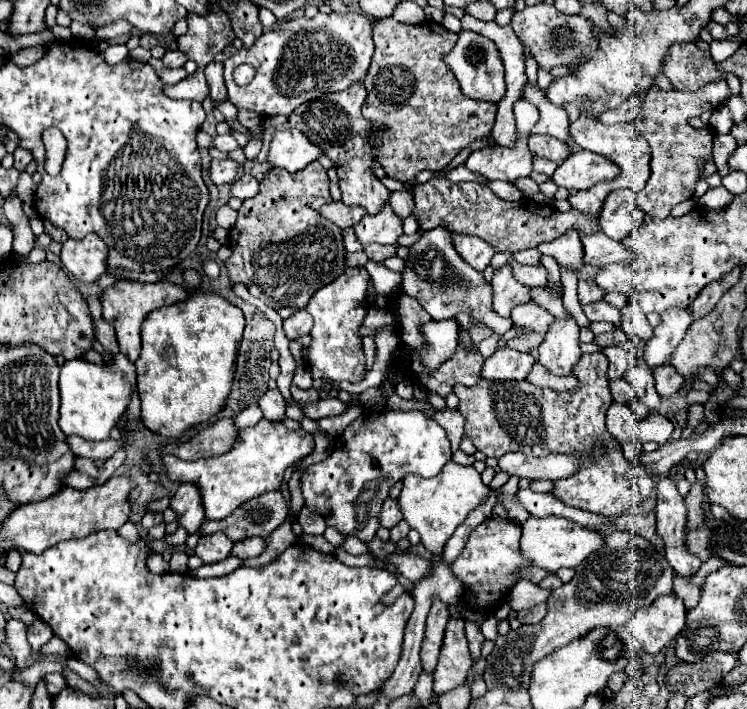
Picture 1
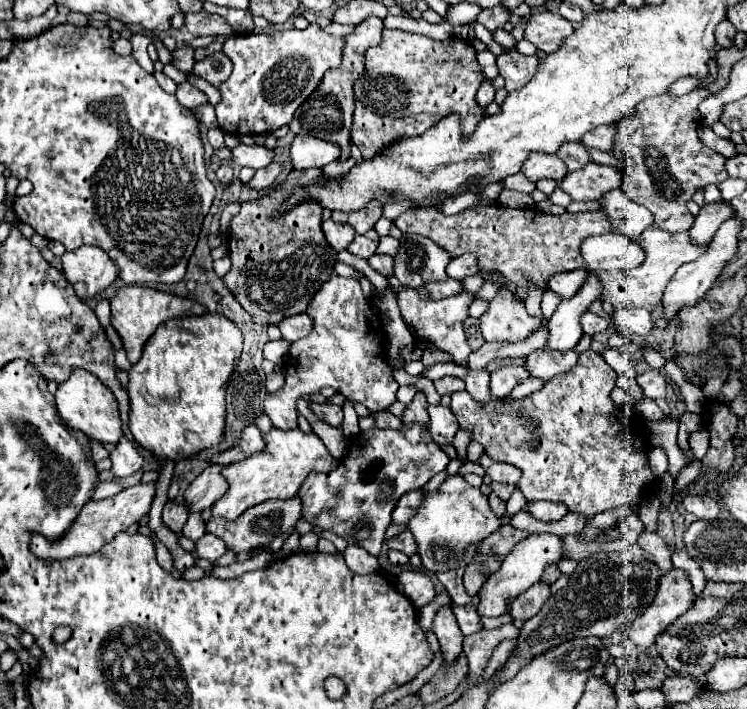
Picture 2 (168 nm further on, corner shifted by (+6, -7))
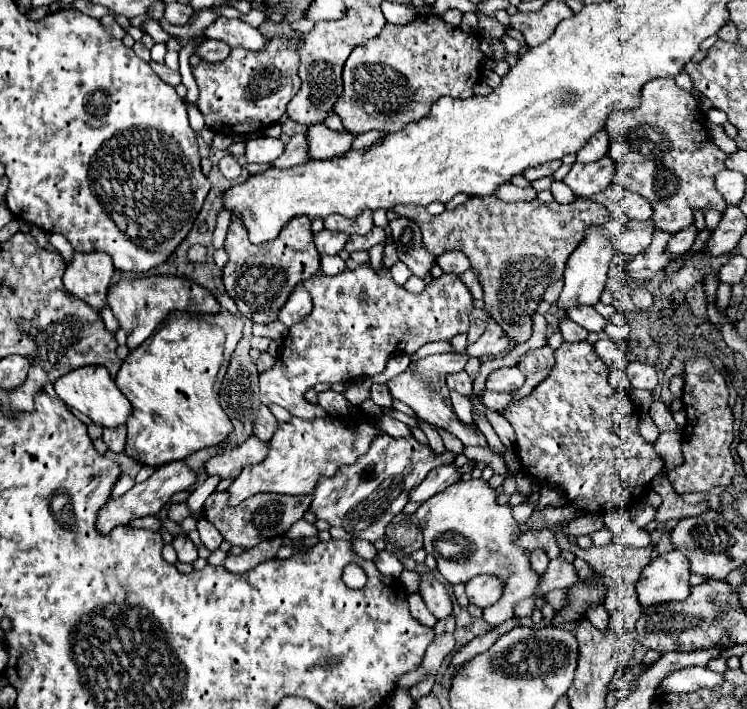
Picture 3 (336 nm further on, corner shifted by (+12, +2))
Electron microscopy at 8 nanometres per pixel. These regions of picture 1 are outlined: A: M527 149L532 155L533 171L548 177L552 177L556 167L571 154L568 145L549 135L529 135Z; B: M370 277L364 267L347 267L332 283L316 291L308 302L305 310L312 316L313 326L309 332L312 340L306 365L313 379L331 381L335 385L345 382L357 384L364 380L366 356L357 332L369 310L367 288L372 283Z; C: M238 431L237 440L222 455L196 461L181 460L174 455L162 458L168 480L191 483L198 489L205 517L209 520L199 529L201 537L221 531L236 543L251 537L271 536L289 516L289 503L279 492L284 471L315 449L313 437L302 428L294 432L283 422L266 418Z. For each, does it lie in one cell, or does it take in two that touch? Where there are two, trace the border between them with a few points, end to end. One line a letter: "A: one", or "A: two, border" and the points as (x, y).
A: two, border (532, 155), (535, 154), (542, 158), (551, 159), (558, 165)
B: one
C: two, border (278, 491), (270, 490), (250, 498), (230, 515), (219, 520), (209, 521)

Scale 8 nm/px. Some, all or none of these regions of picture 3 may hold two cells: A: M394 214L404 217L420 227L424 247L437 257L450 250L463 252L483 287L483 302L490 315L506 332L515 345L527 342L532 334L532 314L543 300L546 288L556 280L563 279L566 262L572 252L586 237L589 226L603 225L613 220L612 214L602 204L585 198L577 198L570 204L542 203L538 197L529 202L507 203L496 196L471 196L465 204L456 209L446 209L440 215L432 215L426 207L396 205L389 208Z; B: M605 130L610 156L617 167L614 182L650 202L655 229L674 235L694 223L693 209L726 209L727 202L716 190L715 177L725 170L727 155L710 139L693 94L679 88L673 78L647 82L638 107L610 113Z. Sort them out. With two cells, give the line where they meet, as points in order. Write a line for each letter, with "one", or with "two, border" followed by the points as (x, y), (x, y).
A: one
B: one

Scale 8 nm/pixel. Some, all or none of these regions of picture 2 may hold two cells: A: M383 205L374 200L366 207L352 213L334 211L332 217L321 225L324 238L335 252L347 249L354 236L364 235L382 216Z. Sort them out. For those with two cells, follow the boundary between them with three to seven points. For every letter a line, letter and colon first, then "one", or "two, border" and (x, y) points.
A: two, border (331, 217), (334, 221), (349, 224), (356, 234)

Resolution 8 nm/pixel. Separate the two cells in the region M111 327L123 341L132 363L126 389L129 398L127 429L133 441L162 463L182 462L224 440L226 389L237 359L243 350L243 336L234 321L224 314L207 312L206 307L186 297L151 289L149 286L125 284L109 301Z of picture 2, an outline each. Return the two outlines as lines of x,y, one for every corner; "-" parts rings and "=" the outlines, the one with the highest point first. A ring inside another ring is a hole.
125,284
109,301
111,305
111,327
116,329
123,341
123,348
130,363
136,363
142,356
144,345
156,328
165,321
184,316
199,316
207,313
206,307
186,297
176,297
172,293
151,289
149,286
=
207,312
205,315
177,317
159,325
144,345
139,361
127,371
127,429
133,441
162,463
182,462
222,443
226,425
226,389
242,350
242,332
224,314

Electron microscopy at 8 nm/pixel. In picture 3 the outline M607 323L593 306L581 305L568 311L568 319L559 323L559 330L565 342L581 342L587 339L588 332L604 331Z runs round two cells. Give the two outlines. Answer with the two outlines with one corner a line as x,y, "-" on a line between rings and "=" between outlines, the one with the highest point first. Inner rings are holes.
576,306
575,309
570,309
568,311
568,319
572,322
576,322
588,332
602,332
604,327
607,326
607,321
604,316
600,315
599,312
596,312
596,309
593,306
=
564,319
562,323
559,323
559,330
564,338
565,342
581,342
587,339
588,330
572,322
570,319

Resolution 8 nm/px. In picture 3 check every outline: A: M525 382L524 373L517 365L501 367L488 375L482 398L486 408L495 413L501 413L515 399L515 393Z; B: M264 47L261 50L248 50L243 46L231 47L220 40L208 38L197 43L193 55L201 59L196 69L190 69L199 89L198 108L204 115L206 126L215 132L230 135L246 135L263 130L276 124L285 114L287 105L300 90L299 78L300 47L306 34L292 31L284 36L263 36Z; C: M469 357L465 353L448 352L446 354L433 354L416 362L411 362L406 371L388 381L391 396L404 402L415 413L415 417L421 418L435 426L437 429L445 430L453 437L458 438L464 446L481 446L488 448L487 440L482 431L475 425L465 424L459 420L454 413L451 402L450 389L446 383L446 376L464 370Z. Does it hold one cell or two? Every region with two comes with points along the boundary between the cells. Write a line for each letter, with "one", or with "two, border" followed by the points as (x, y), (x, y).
A: two, border (486, 390), (512, 391), (514, 393)
B: two, border (231, 47), (229, 54), (221, 61), (201, 61)
C: one

